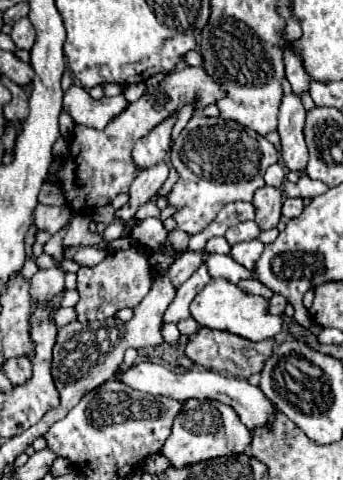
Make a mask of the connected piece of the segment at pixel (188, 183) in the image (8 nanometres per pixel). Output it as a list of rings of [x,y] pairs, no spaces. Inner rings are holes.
[[[193,115],[171,147],[171,165],[177,169],[179,179],[169,191],[167,199],[169,205],[175,207],[173,219],[177,221],[179,229],[183,229],[189,235],[197,235],[215,219],[215,215],[221,211],[221,205],[227,205],[231,201],[253,201],[255,191],[265,185],[263,181],[265,169],[277,161],[279,161],[279,151],[253,129],[247,129],[235,121],[227,121],[221,117]]]

